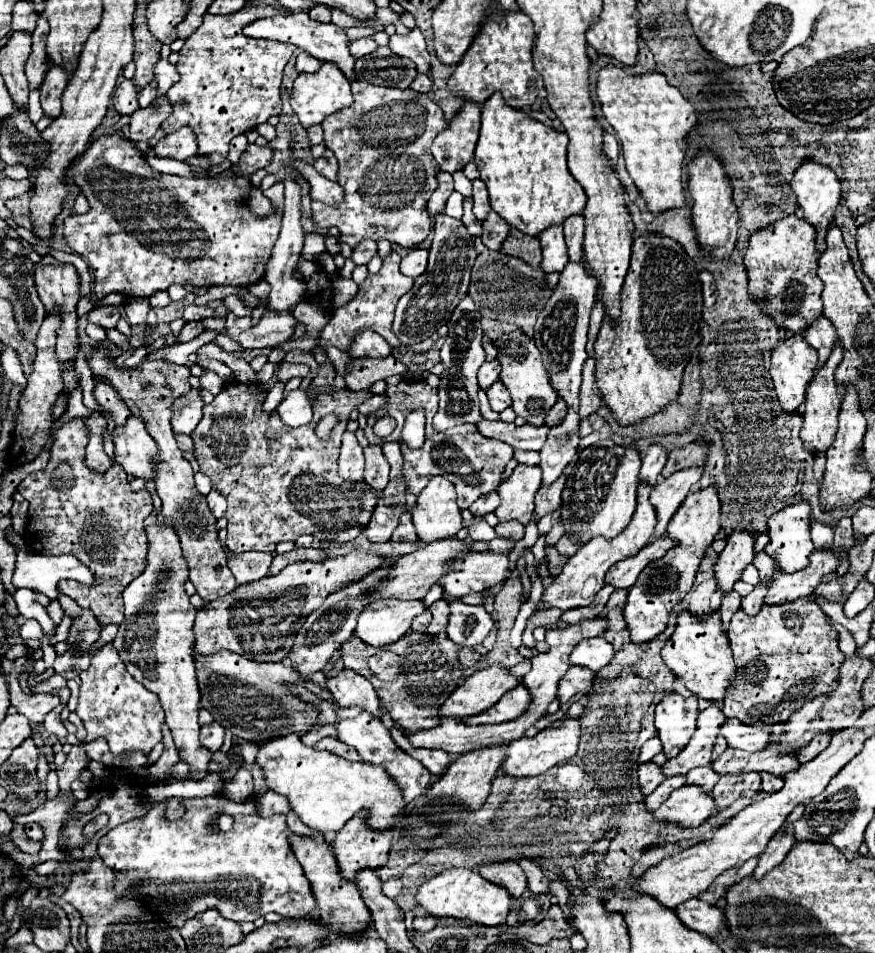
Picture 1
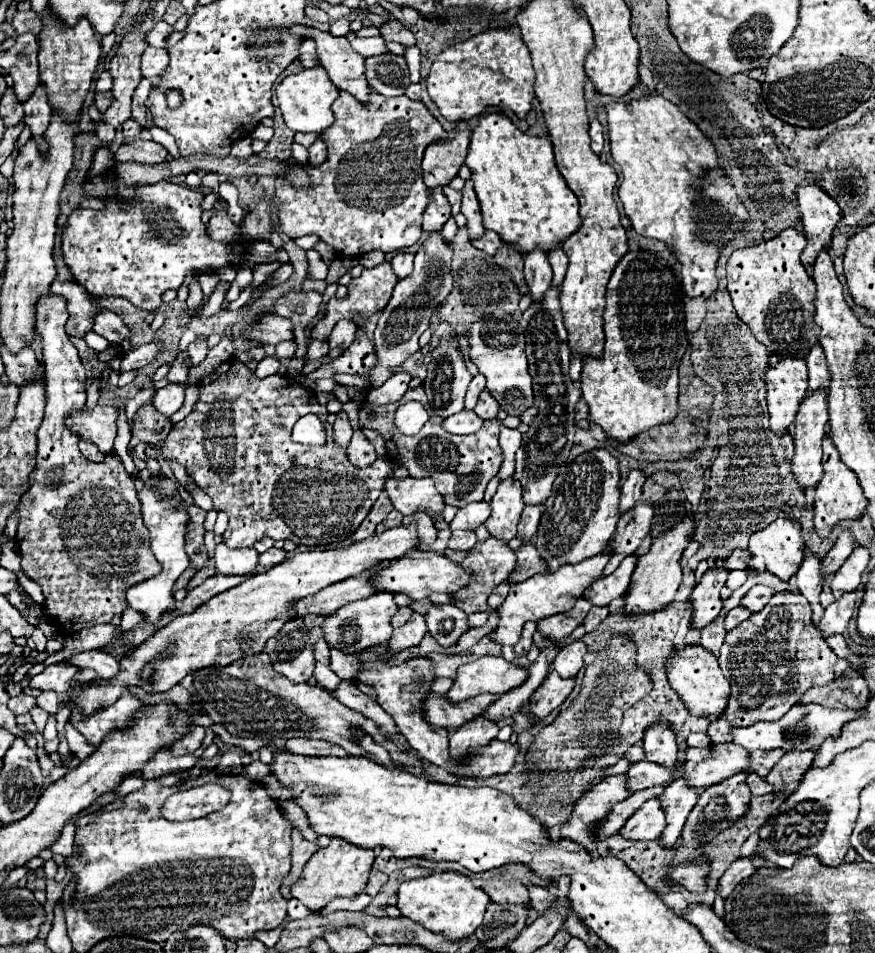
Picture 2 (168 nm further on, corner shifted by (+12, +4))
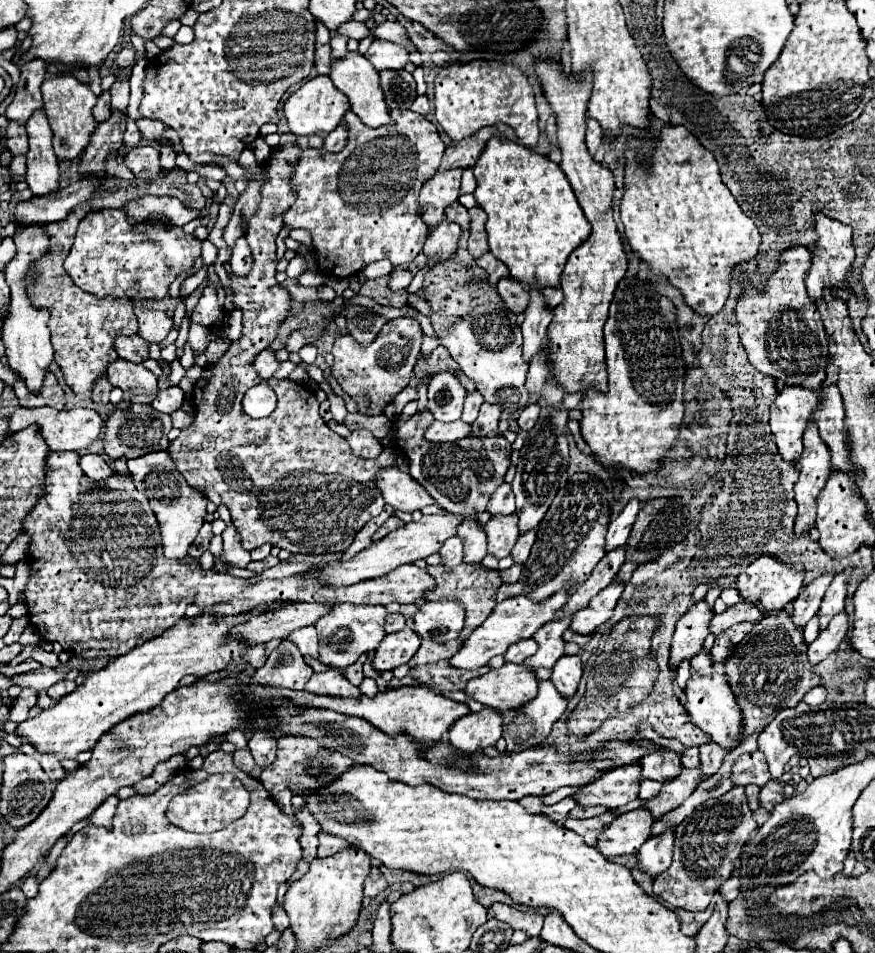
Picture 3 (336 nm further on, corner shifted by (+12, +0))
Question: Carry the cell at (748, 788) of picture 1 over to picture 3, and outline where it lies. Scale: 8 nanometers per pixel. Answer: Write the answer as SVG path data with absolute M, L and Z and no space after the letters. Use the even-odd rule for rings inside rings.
M733 787L719 799L709 799L697 807L685 823L675 827L675 853L671 867L653 881L653 893L667 905L685 911L705 911L713 893L727 881L735 869L735 859L741 855L749 835L757 829L747 805L745 787Z

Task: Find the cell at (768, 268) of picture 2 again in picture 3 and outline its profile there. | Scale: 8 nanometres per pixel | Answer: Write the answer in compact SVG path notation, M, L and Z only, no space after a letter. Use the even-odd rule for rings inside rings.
M791 247L781 253L779 269L769 277L765 291L753 289L745 285L745 293L741 295L735 311L737 311L737 321L739 321L739 335L741 343L747 351L749 363L763 375L773 377L775 381L781 381L783 385L795 385L795 387L805 387L805 389L821 389L825 381L825 369L829 363L829 339L823 331L821 315L817 311L817 305L807 297L805 291L805 275L809 273L809 263L811 263L811 251L807 247Z

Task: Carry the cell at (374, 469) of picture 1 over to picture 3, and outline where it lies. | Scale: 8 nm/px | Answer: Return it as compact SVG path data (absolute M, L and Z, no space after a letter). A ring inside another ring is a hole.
M357 429L353 431L349 437L347 437L351 449L355 455L359 457L365 457L365 459L375 459L379 457L379 453L383 451L383 445L381 441L367 429Z

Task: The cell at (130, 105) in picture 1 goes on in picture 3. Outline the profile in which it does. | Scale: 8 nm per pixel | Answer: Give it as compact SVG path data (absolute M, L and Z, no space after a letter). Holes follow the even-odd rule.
M103 91L99 95L99 101L97 101L95 109L93 109L93 115L95 115L95 119L99 123L103 123L105 119L109 119L109 115L111 115L111 95L109 95L109 91Z

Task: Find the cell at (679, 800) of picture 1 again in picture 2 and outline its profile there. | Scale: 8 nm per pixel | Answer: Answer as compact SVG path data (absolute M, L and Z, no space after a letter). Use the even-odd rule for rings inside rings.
M659 799L645 801L623 825L621 835L627 839L659 839L665 829L665 811L661 811Z

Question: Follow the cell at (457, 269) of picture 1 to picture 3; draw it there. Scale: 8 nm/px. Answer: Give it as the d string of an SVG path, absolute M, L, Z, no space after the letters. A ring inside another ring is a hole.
M401 317L389 321L369 347L355 343L351 335L343 335L335 341L331 352L335 357L332 374L343 391L357 403L357 411L361 415L383 415L385 407L395 399L395 395L409 385L419 357L421 335L423 331L415 319Z

